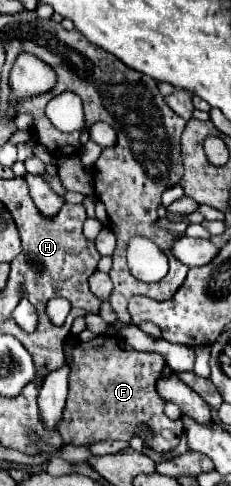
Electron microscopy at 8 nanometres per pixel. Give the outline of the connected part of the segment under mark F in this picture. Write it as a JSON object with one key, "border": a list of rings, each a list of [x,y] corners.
{"border":[[[98,335],[90,343],[76,343],[68,349],[70,361],[70,393],[58,425],[66,445],[88,445],[92,441],[122,439],[130,441],[138,427],[148,427],[152,437],[146,447],[166,453],[174,449],[184,431],[182,421],[170,421],[164,415],[164,403],[156,393],[158,373],[164,359],[158,353],[136,351],[122,337]]]}

